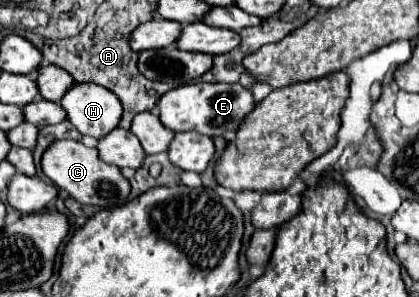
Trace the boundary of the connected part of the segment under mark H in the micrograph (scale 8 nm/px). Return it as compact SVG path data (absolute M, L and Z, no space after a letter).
M74 83L60 99L60 105L68 121L82 135L92 135L96 139L110 133L122 115L118 97L96 83Z

